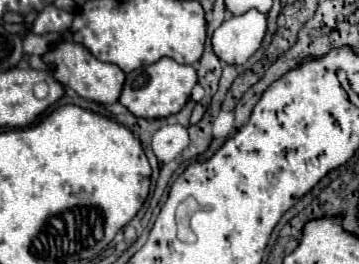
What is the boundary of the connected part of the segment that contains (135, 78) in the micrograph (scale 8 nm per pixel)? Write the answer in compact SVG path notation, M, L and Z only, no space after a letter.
M163 57L157 63L135 69L127 75L127 81L125 81L123 93L119 97L119 103L123 103L137 117L145 117L145 119L169 117L169 115L179 113L185 107L195 83L197 83L195 67L181 65L175 59Z

